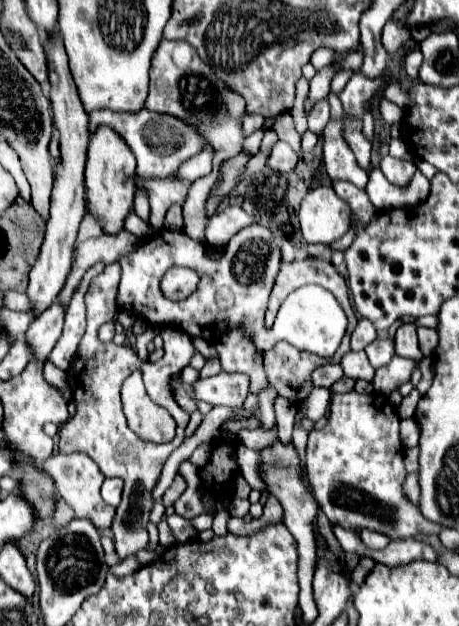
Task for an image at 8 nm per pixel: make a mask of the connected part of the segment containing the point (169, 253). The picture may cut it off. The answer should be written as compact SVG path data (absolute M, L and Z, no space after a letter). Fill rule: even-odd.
M260 224L240 230L222 252L222 258L210 260L202 242L192 240L182 230L162 230L138 244L138 248L118 262L122 266L122 282L118 306L142 316L156 326L178 326L194 338L216 342L232 330L240 330L262 352L276 346L276 338L264 328L264 312L270 290L280 270L280 248L272 240L272 232ZM174 266L188 266L200 274L200 284L186 300L168 300L160 290L162 276Z

